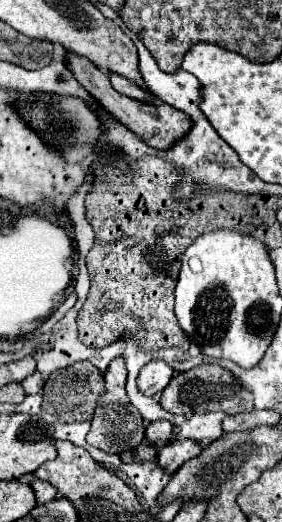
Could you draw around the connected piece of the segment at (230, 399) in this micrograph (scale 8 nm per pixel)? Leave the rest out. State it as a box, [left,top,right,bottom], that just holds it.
[159,364,253,414]

